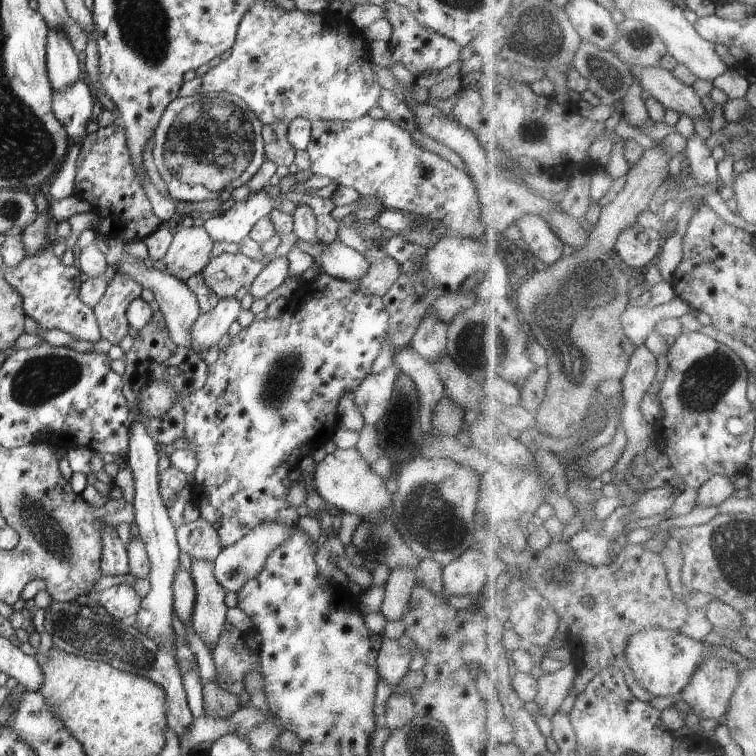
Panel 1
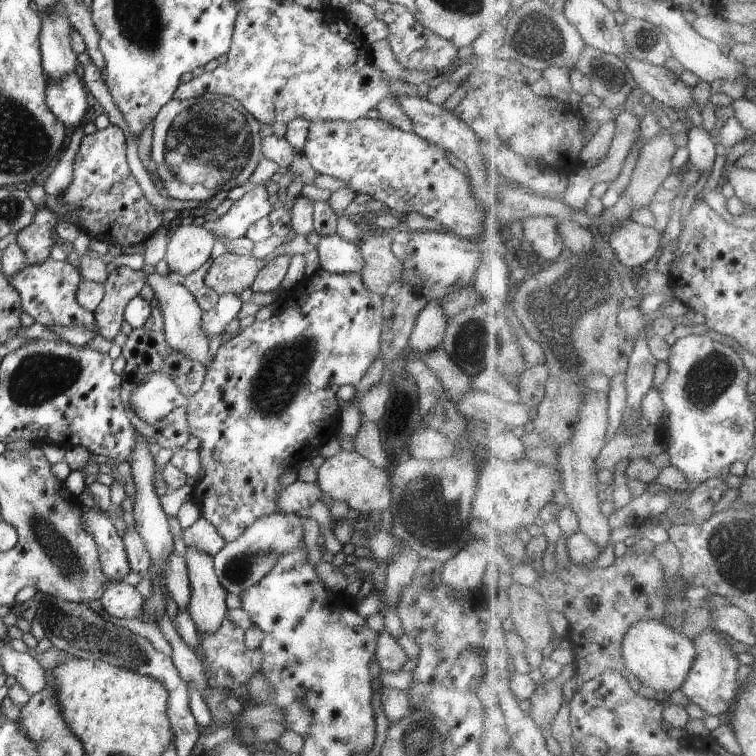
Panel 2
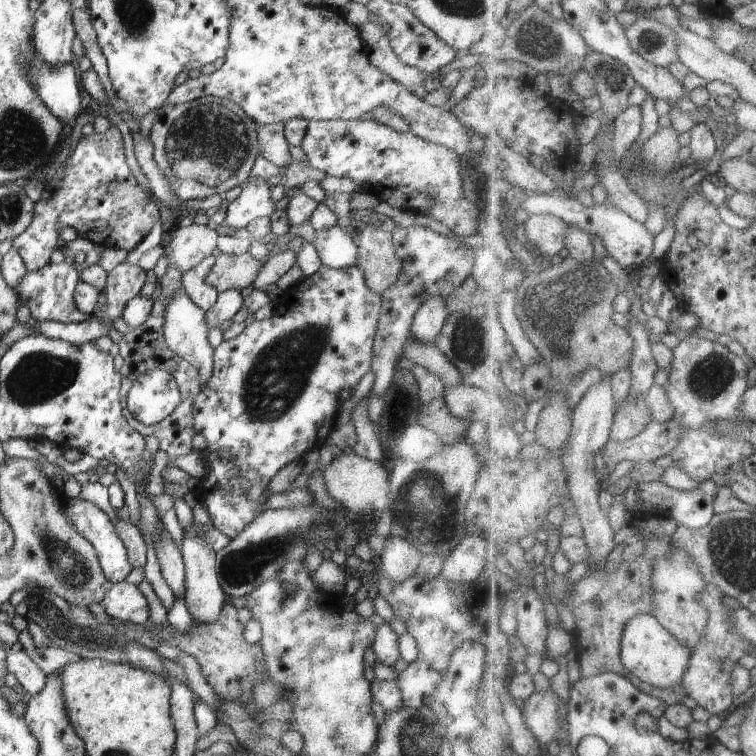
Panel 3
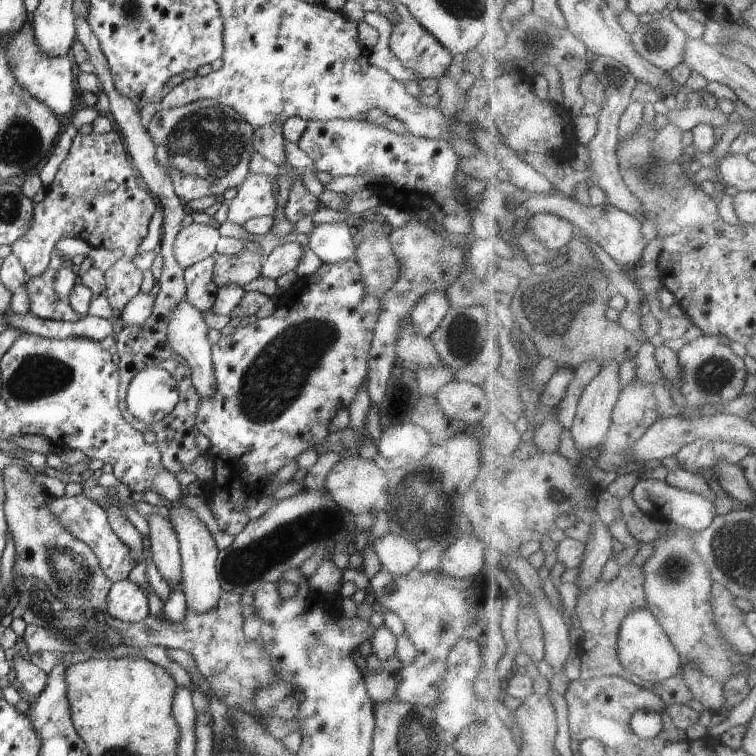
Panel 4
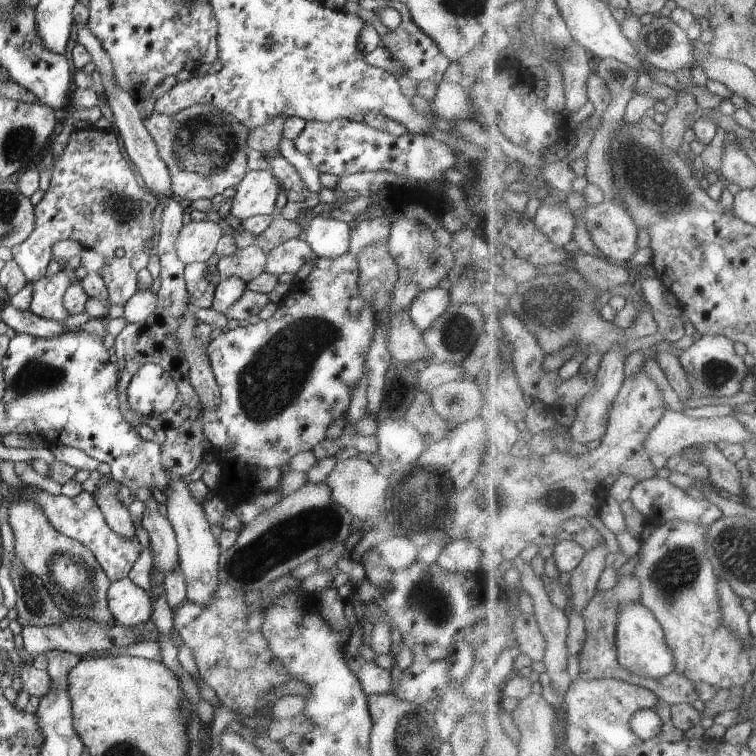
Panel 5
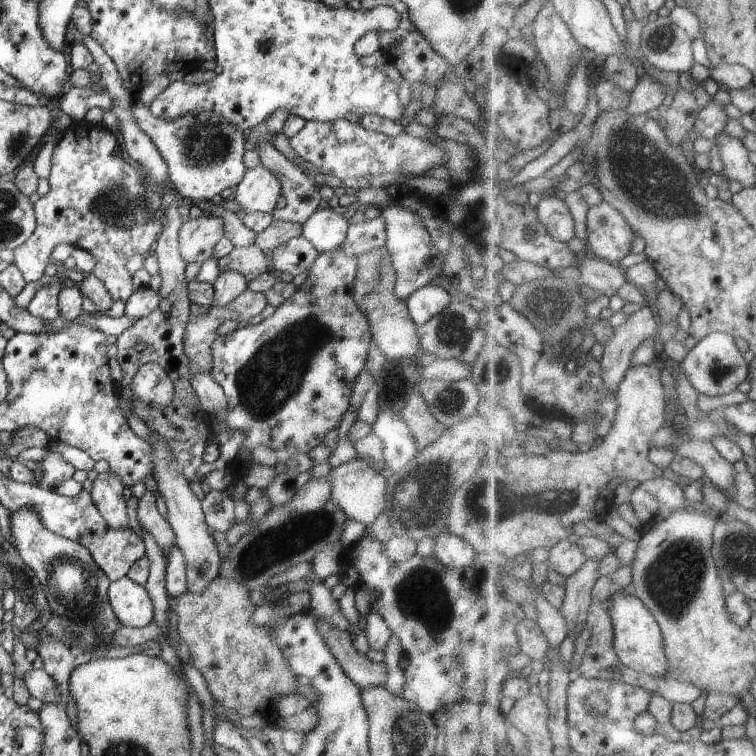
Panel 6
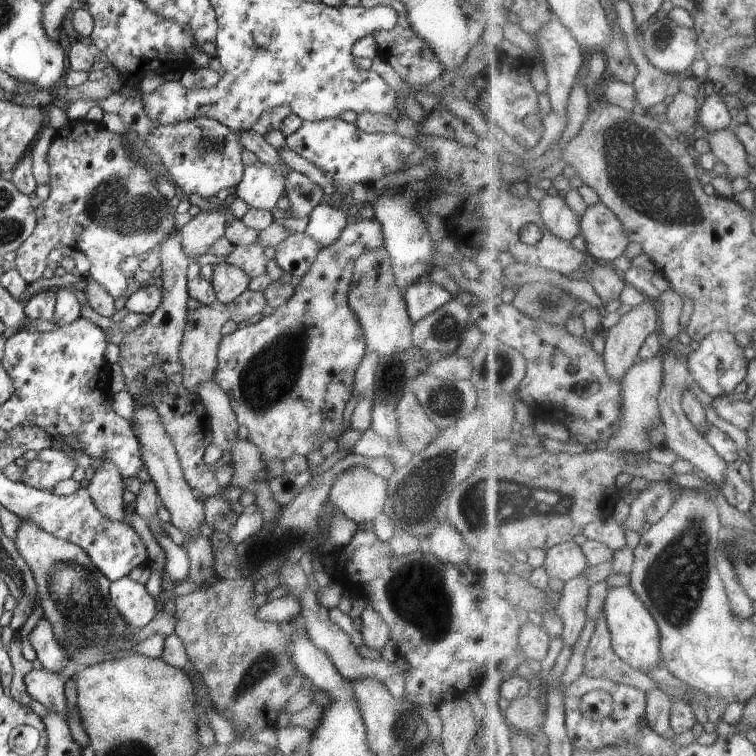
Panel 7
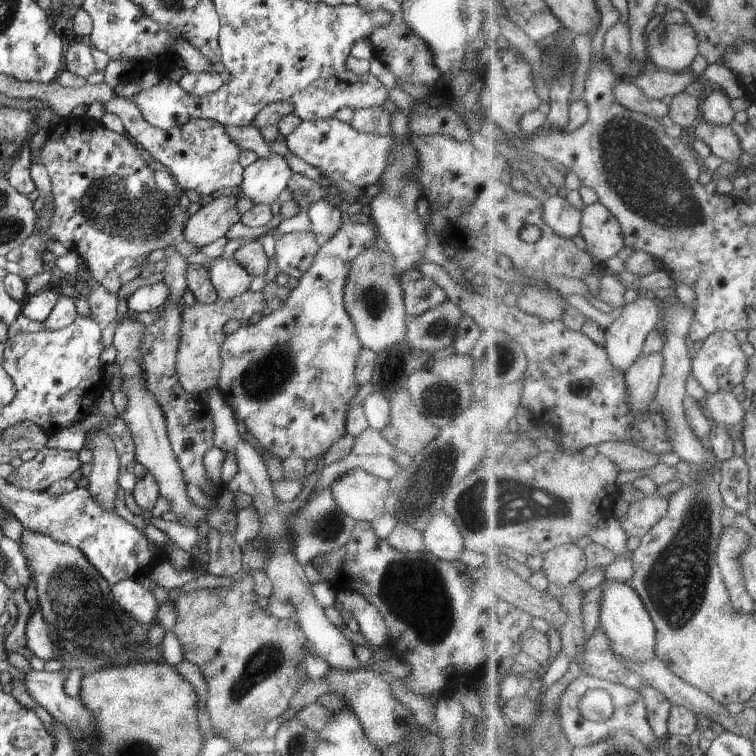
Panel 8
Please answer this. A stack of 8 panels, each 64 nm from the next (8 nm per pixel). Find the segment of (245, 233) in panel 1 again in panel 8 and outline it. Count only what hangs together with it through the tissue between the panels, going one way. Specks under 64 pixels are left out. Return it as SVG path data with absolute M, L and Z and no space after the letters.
M273 153L270 158L258 158L243 170L243 180L236 192L239 196L250 199L254 205L271 205L274 200L285 197L292 173L286 158L282 158L276 153Z

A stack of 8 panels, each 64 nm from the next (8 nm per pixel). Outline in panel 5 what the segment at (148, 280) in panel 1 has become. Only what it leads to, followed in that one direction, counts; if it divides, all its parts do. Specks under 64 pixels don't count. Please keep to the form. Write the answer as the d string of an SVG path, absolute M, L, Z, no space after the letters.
M193 308L182 312L180 326L176 330L176 338L178 338L184 358L190 364L189 381L200 399L201 409L210 408L212 410L212 408L218 408L222 402L220 386L212 372L208 354L206 354L206 344L194 332L199 320L193 313Z

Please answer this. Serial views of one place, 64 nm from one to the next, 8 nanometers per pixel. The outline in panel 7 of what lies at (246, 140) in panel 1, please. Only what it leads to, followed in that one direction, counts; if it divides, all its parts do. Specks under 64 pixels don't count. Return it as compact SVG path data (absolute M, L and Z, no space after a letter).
M113 92L104 100L52 100L54 106L58 106L66 112L70 121L80 121L85 118L87 112L100 107L102 112L114 113L122 117L127 130L132 130L142 142L148 144L148 148L160 158L164 165L165 173L171 182L178 186L184 194L198 194L202 200L215 200L217 192L227 188L234 190L240 184L245 166L242 164L242 144L238 136L220 121L208 117L188 119L186 122L162 126L146 114L139 97L126 98Z

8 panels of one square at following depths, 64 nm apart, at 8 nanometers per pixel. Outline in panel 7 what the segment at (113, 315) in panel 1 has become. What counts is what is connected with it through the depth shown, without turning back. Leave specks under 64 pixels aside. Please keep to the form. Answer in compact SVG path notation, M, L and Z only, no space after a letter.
M85 119L80 121L69 121L64 127L57 130L57 135L50 148L48 148L48 154L46 154L46 160L48 160L49 172L50 172L50 193L47 200L44 202L38 201L35 202L35 214L37 216L37 225L32 231L32 234L24 241L16 250L16 258L14 262L16 263L16 268L18 274L24 278L24 280L30 285L32 282L36 282L38 278L42 277L42 272L47 265L50 265L48 260L48 254L56 248L56 244L66 245L74 250L79 250L84 253L84 255L90 260L91 268L89 270L89 277L92 280L101 284L107 291L108 294L111 294L115 299L119 296L122 296L126 290L128 290L129 278L128 274L120 270L120 264L127 259L128 257L145 257L149 252L157 251L160 244L174 232L176 228L175 222L175 201L170 201L166 199L162 194L157 190L157 182L155 180L155 173L148 164L145 164L138 157L135 157L135 154L130 150L130 145L128 140L125 137L118 133L114 133L107 128L104 128L104 125L101 123L88 122Z

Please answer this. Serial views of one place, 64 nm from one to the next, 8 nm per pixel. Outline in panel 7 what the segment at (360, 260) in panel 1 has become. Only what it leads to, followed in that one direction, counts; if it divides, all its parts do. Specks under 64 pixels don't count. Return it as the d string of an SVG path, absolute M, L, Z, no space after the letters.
M320 203L310 212L308 226L305 233L314 240L319 247L330 246L334 240L340 238L348 220L346 212L327 203Z

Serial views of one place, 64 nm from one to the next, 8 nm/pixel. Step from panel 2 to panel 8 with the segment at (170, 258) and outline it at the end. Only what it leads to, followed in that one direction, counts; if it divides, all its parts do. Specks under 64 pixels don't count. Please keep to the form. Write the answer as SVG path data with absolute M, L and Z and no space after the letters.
M230 191L221 198L202 204L200 210L186 220L182 238L200 251L225 237L229 229L241 221L236 208L239 197L236 191Z

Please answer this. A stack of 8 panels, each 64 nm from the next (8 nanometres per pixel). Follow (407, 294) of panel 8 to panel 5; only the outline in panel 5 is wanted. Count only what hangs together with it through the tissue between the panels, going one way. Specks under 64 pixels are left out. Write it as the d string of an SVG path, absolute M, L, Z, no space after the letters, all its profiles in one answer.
M444 285L428 288L414 298L414 302L408 306L408 313L414 324L424 332L436 322L438 316L446 312L451 303L449 291Z

